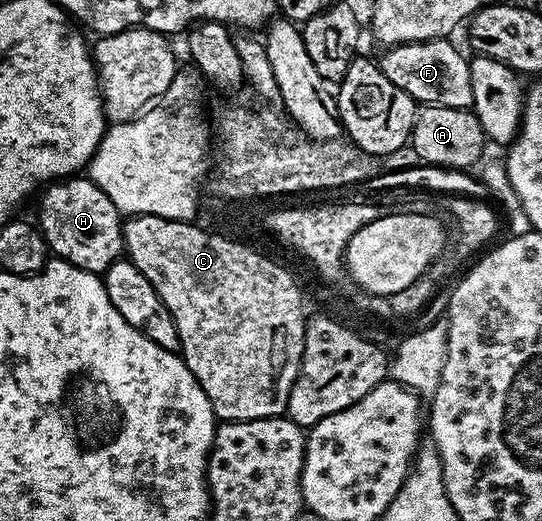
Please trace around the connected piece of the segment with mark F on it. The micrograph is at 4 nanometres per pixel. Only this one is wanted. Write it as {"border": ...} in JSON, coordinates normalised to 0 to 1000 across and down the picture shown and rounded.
{"border":[[[795,73],[784,81],[751,81],[740,88],[720,88],[697,111],[701,134],[720,154],[734,161],[771,200],[828,203],[865,209],[871,200],[867,169],[865,113],[849,106],[845,90],[827,73]]]}

